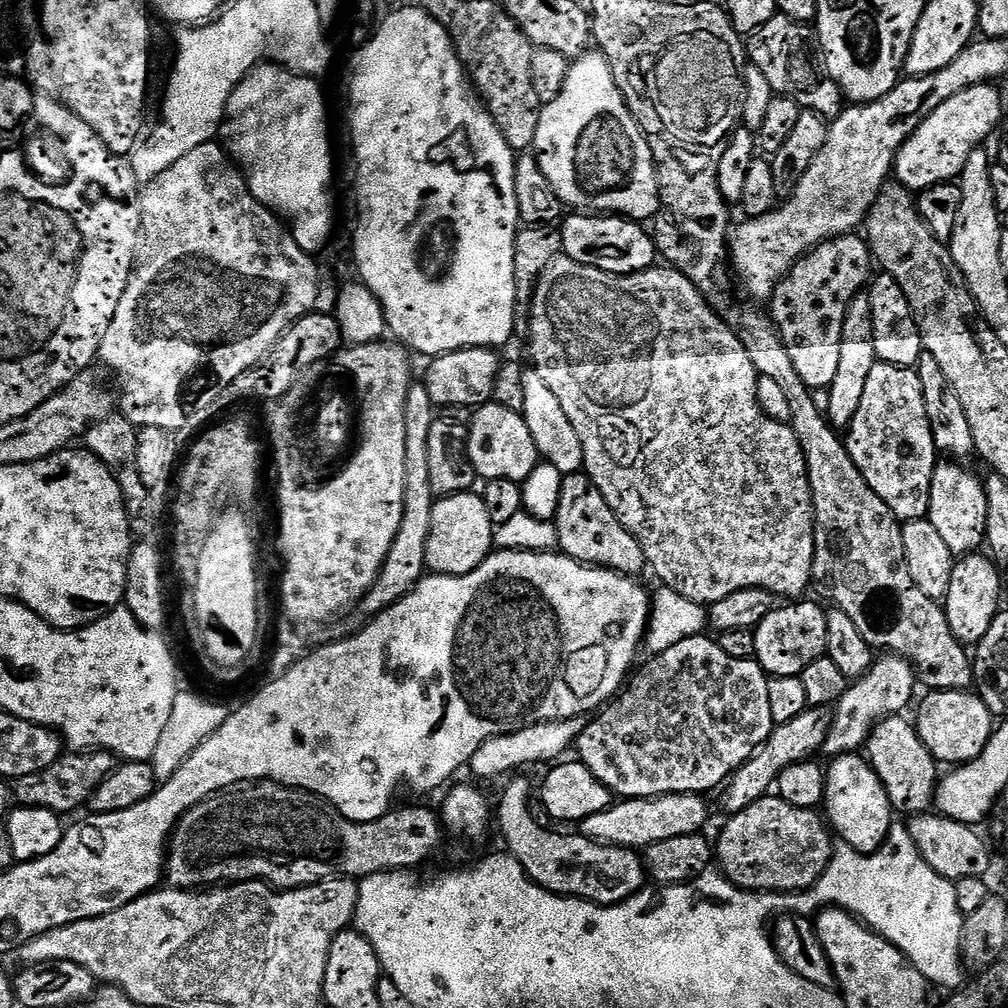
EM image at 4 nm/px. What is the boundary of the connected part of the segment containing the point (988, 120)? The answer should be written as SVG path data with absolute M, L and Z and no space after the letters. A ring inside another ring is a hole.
M992 82L970 86L962 94L954 94L950 102L942 102L900 148L894 165L895 179L916 194L936 184L955 181L973 159L972 151L999 126L1004 116L1004 100L996 88L999 87Z

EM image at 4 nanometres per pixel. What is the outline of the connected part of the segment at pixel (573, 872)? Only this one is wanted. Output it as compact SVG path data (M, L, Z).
M516 780L498 800L498 828L508 843L507 851L524 867L524 872L538 886L555 896L575 896L591 904L621 904L623 900L645 891L646 860L639 851L598 844L586 836L559 836L547 832L532 813L534 788L528 780Z

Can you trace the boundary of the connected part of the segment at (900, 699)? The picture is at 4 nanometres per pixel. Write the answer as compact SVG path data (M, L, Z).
M881 655L868 675L855 681L854 686L849 687L839 704L835 705L832 729L824 743L823 755L837 758L855 753L855 748L863 749L875 725L885 717L905 711L903 708L911 702L915 688L918 688L918 673L909 661L902 656Z

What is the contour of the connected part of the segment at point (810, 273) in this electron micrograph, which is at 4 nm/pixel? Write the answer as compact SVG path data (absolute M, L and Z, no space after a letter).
M863 235L840 236L813 249L777 291L774 320L780 329L780 337L794 358L798 374L813 390L831 389L836 381L846 343L848 307L864 287L864 291L869 287L874 276L872 264L874 252Z

